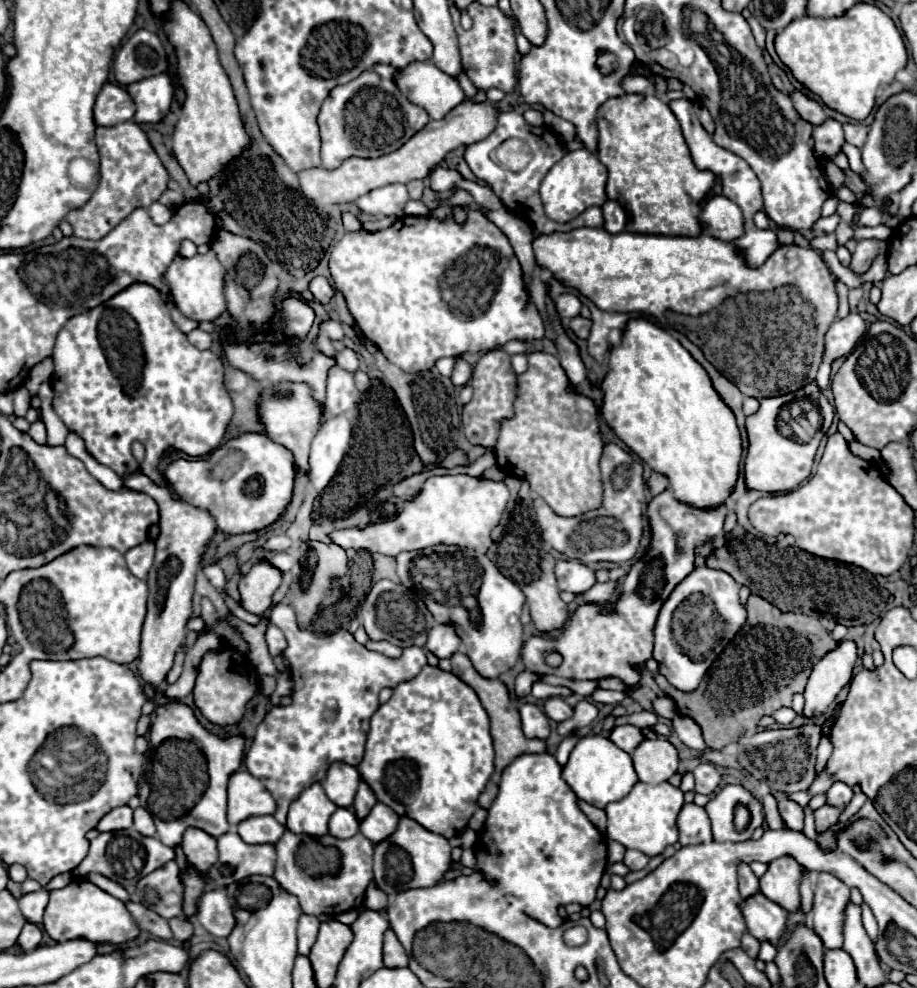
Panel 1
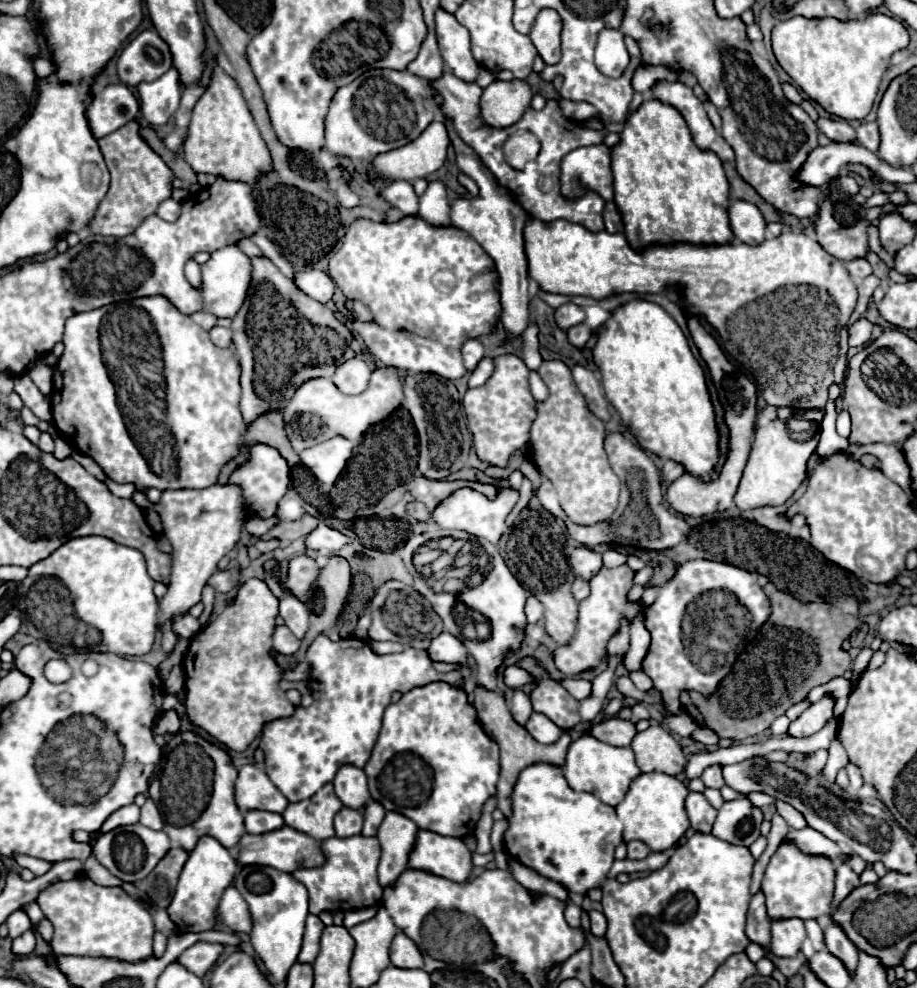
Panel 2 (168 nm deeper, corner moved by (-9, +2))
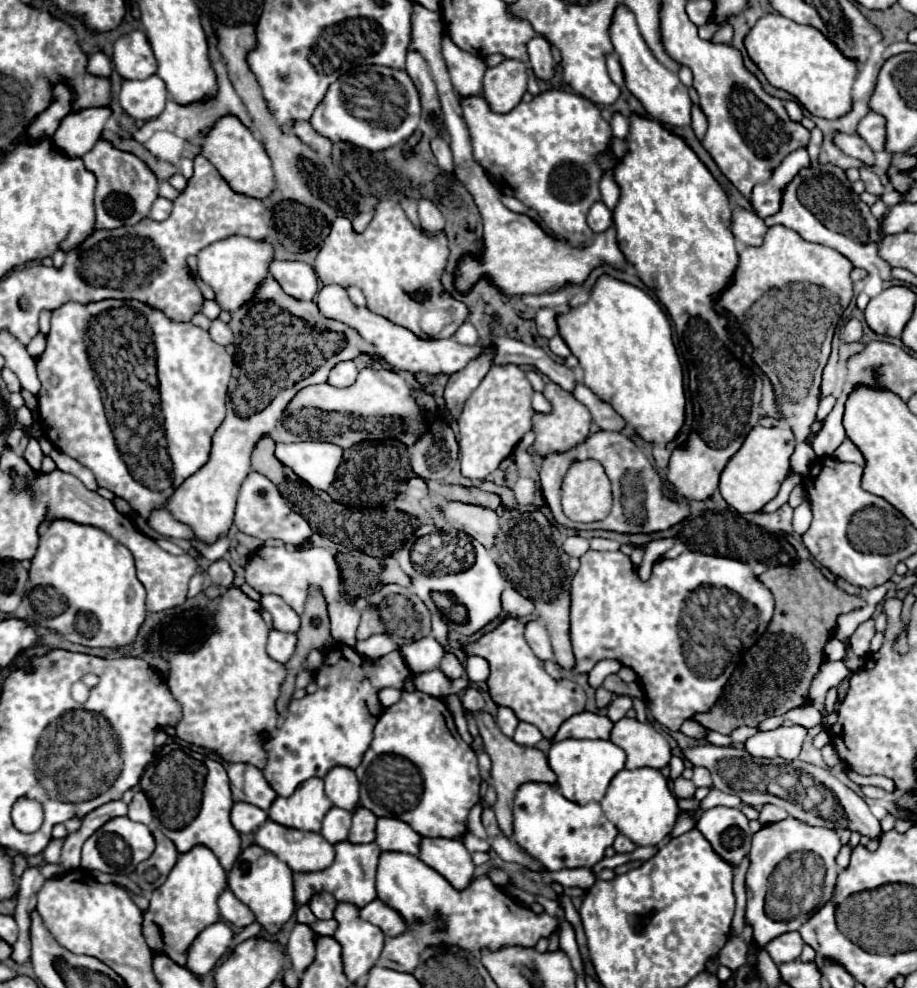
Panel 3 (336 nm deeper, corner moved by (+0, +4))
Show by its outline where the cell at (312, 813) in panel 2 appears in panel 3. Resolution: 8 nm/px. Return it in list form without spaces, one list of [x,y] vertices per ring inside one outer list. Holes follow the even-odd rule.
[[[310,778],[302,782],[292,796],[278,796],[268,810],[268,818],[288,828],[320,832],[322,818],[330,808],[332,802],[324,794],[324,782],[320,778]]]

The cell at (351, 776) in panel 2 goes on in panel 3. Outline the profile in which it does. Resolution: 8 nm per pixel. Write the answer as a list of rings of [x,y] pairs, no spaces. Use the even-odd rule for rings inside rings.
[[[334,766],[324,778],[324,786],[326,786],[326,796],[334,802],[334,806],[350,812],[358,806],[360,784],[354,770],[346,766]]]

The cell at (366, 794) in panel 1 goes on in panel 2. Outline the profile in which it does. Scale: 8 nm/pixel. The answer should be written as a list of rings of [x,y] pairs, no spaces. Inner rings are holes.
[[[371,800],[365,810],[363,810],[363,816],[365,816],[365,824],[363,824],[363,836],[375,836],[377,834],[377,828],[379,824],[383,822],[383,816],[385,816],[385,808],[381,804],[375,804],[375,800]]]

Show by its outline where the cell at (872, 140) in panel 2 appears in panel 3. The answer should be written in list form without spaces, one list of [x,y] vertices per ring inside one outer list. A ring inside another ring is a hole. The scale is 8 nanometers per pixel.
[[[868,112],[866,118],[858,124],[858,136],[868,142],[868,146],[875,150],[876,164],[878,167],[887,169],[890,154],[884,149],[886,146],[886,120],[882,114]]]

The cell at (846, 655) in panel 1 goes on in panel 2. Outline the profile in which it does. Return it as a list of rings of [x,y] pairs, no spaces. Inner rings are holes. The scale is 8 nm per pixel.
[[[823,696],[823,700],[811,704],[795,722],[791,722],[789,734],[811,736],[819,732],[827,724],[827,720],[833,718],[833,706],[835,706],[835,700],[831,700],[831,696]]]

